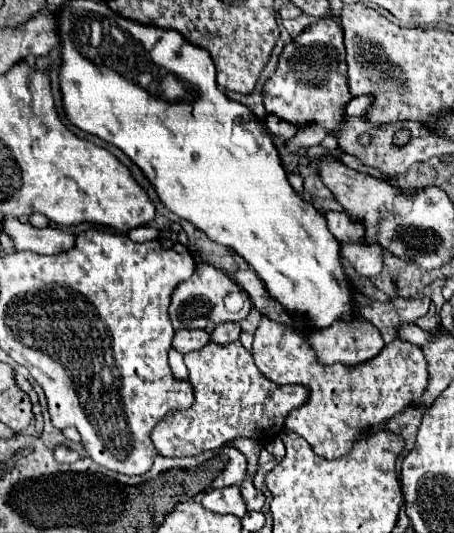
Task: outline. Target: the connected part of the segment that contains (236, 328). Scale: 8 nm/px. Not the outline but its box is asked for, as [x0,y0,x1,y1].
[210,323,242,345]

